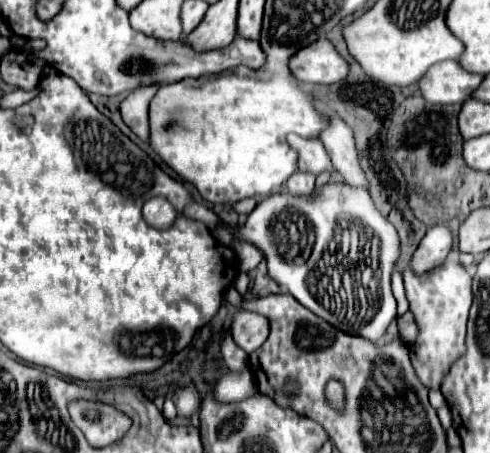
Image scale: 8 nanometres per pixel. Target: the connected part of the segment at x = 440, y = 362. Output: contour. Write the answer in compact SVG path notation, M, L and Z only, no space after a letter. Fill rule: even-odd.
M445 261L441 267L425 273L425 275L415 275L411 269L405 269L403 281L405 281L407 299L409 299L409 311L415 315L415 323L419 327L419 335L415 339L415 345L409 347L413 367L415 367L415 371L417 371L417 375L425 387L441 389L443 375L447 373L447 369L451 369L451 363L455 363L455 359L463 357L463 351L465 351L465 327L467 327L471 299L473 299L471 275L465 271L463 265Z

